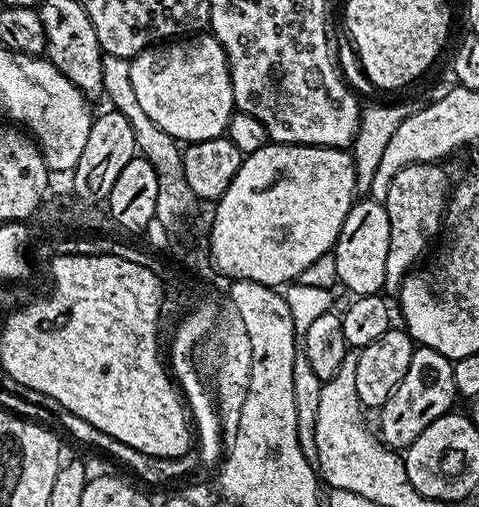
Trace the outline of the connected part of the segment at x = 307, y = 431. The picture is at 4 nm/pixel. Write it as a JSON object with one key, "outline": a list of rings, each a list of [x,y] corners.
{"outline":[[[334,254],[322,255],[305,273],[301,273],[297,281],[292,282],[286,288],[285,298],[289,305],[289,313],[293,317],[293,329],[295,330],[295,360],[293,361],[293,397],[297,405],[297,425],[299,426],[299,444],[303,452],[309,457],[316,454],[315,450],[315,414],[317,413],[318,398],[321,397],[323,383],[313,373],[313,365],[309,365],[309,353],[305,353],[305,333],[309,333],[309,325],[317,321],[325,312],[332,310],[331,291],[327,287],[336,286],[337,265]]]}

